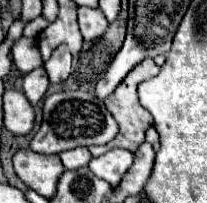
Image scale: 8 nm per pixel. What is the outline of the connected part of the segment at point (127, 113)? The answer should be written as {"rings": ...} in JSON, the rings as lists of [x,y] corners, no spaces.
{"rings":[[[148,59],[148,61],[140,63],[140,65],[136,65],[136,69],[132,69],[132,73],[128,73],[128,77],[116,87],[116,91],[106,97],[106,101],[104,101],[104,103],[106,103],[106,109],[108,109],[108,111],[112,113],[112,117],[118,121],[120,133],[118,133],[108,145],[92,145],[92,147],[90,147],[92,157],[98,157],[98,155],[102,155],[102,153],[106,153],[108,149],[114,149],[114,147],[122,147],[122,149],[128,149],[128,151],[134,153],[134,151],[144,143],[144,133],[146,133],[146,129],[148,129],[150,125],[154,125],[154,119],[152,119],[152,115],[148,113],[148,109],[144,109],[144,107],[140,105],[136,89],[138,89],[138,85],[140,85],[142,81],[148,81],[148,79],[156,77],[158,71],[160,71],[160,67],[158,67],[152,59]]]}

